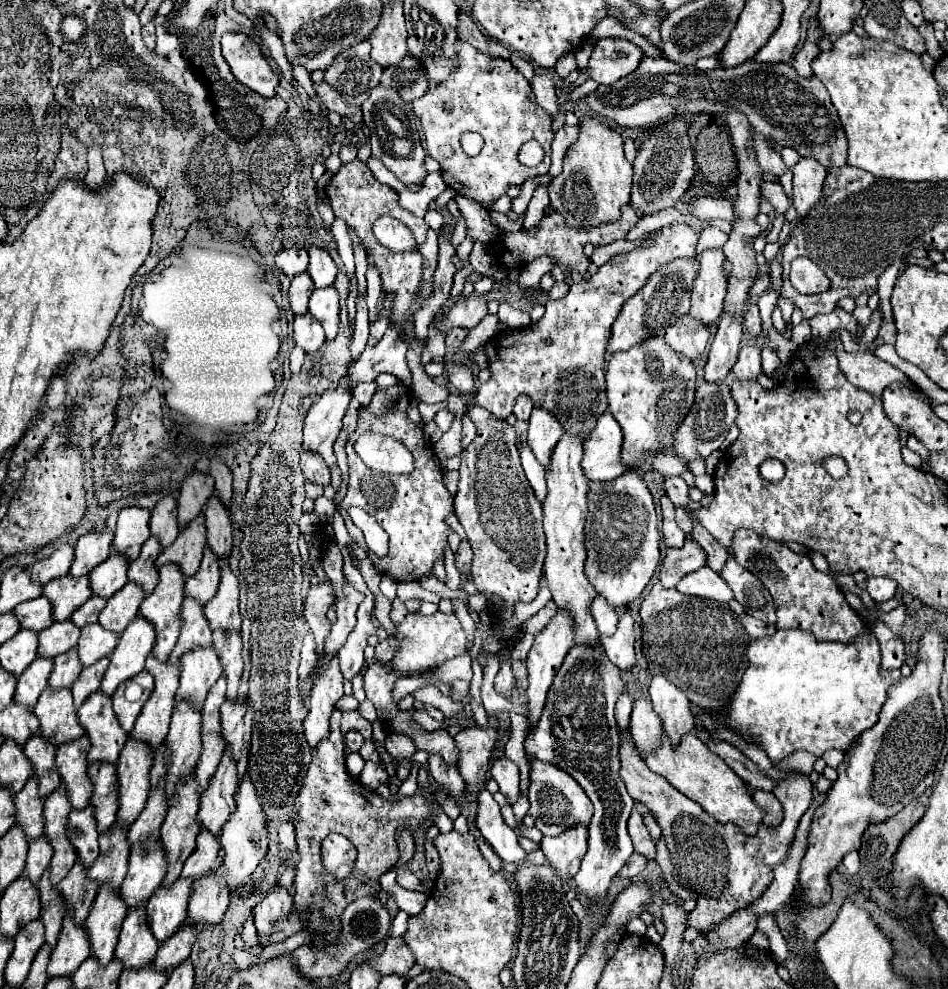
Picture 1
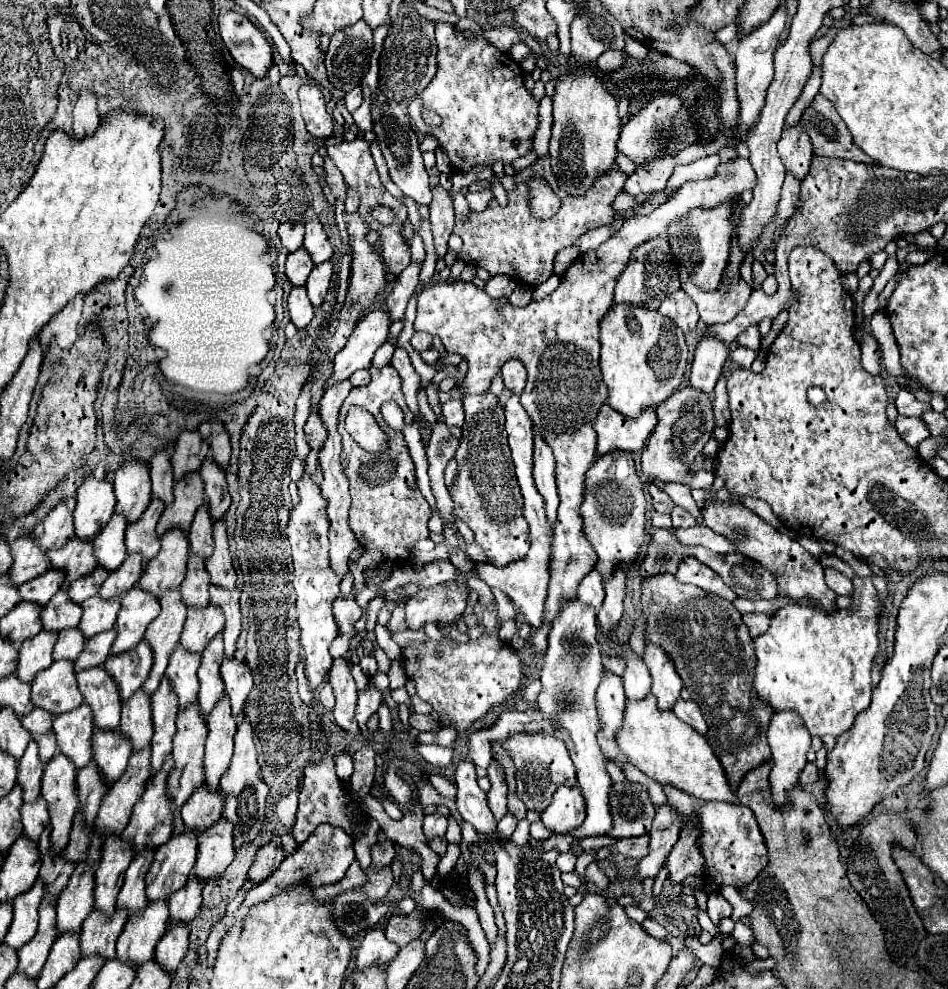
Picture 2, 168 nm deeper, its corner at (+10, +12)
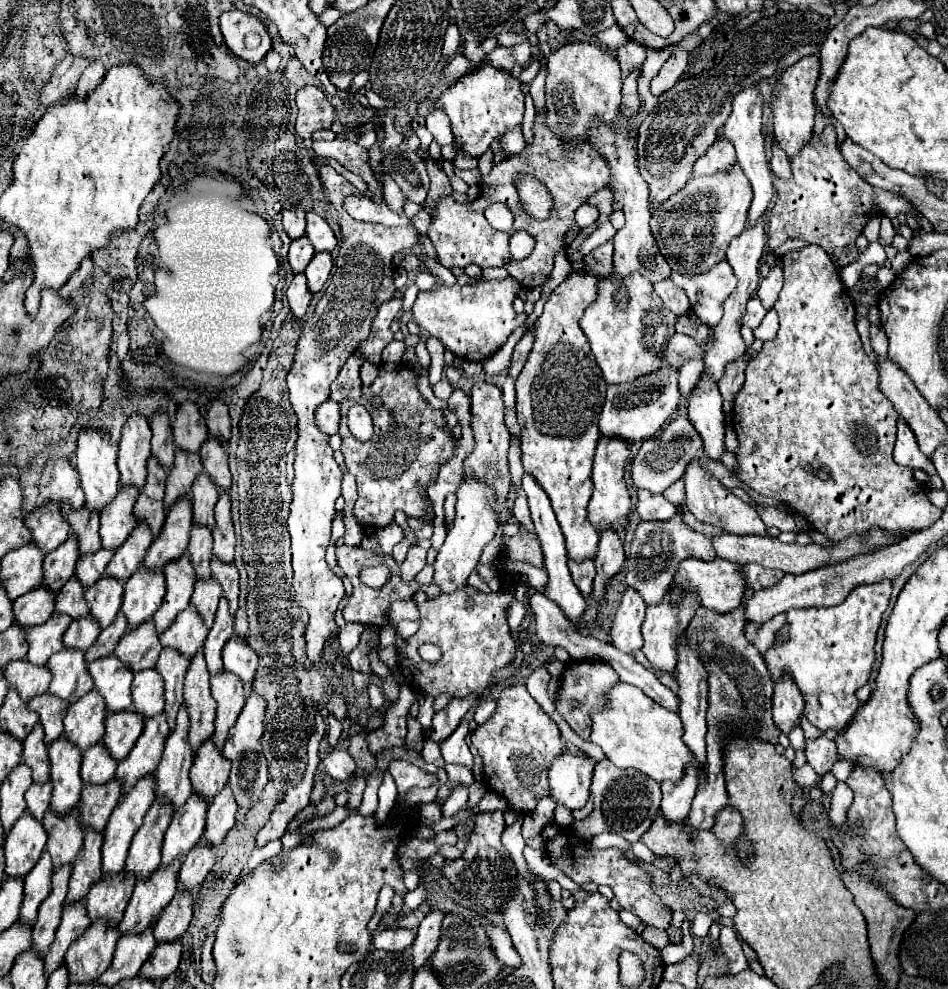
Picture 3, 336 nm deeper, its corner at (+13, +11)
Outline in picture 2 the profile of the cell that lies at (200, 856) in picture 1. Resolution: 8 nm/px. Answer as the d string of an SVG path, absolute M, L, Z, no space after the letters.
M199 787L191 799L187 799L187 805L181 809L181 819L185 827L203 831L215 823L215 819L223 813L223 793L221 791L207 791L207 787Z

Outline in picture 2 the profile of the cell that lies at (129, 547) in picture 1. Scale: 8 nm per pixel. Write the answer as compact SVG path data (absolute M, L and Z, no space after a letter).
M141 459L125 461L115 471L115 511L125 515L129 523L137 521L151 501L151 477L149 465Z

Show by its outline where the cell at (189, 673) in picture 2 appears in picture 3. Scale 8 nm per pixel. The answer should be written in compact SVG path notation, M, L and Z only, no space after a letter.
M188 606L184 612L180 612L176 624L172 624L172 628L168 628L164 636L160 636L160 642L164 648L176 648L180 654L192 660L198 648L202 648L206 634L208 630L204 628L204 624L200 624L196 612L192 612L192 606Z

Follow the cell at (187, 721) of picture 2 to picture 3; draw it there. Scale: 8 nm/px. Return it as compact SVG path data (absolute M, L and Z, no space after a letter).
M196 652L196 656L192 658L188 666L186 682L184 682L184 706L190 718L188 740L194 754L212 736L212 720L216 714L216 702L212 700L208 680L210 676L204 664L204 654Z

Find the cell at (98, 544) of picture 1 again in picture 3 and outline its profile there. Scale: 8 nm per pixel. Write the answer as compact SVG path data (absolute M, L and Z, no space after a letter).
M98 430L80 432L78 450L76 450L76 470L80 476L80 486L86 496L84 508L90 512L102 512L118 494L120 474L116 468L116 454L118 454L118 446L114 446L104 432L98 432Z

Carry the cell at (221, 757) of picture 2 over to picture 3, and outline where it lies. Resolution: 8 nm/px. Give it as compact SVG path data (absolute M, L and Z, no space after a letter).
M222 672L220 676L212 676L210 678L210 686L212 686L212 696L218 704L216 708L216 720L214 720L214 736L212 742L218 750L224 748L228 730L232 728L232 724L236 722L238 714L244 708L244 690L240 680L236 680L236 676L232 676L230 672Z

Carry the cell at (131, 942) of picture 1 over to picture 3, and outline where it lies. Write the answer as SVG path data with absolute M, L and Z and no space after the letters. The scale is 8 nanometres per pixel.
M156 804L150 806L150 810L144 816L144 824L134 834L128 860L126 860L126 874L134 876L136 880L148 880L152 872L160 866L160 850L164 832L170 824L168 812L164 808L156 808Z

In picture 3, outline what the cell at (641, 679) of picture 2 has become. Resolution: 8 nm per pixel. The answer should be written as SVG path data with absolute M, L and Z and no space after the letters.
M628 588L622 596L622 604L614 616L614 624L610 630L612 646L624 654L634 654L642 648L642 634L640 626L644 620L646 604L640 600L638 592Z

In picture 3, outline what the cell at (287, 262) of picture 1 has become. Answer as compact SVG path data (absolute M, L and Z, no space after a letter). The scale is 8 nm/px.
M294 208L294 210L284 210L282 212L282 224L284 224L284 230L290 236L290 240L296 240L296 238L304 236L304 228L306 228L304 214L306 212L302 208Z

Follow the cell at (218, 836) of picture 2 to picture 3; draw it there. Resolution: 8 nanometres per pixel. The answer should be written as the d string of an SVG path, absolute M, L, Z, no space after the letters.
M226 784L226 788L208 804L206 828L204 828L206 846L218 848L224 842L224 836L228 836L230 828L234 826L236 812L238 812L236 800L232 796L232 790Z

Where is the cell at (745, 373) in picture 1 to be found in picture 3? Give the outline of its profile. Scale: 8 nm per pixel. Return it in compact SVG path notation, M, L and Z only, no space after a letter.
M752 296L752 298L748 300L748 304L746 304L746 314L744 314L744 318L742 318L742 324L748 326L748 328L752 328L752 330L756 330L756 328L760 326L760 322L762 322L764 314L766 314L766 310L762 308L760 298L758 298L758 296Z

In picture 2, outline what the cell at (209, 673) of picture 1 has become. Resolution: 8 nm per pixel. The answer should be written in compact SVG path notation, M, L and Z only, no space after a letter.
M213 603L207 605L207 611L187 611L181 645L191 653L203 653L219 631L223 631L223 611Z

